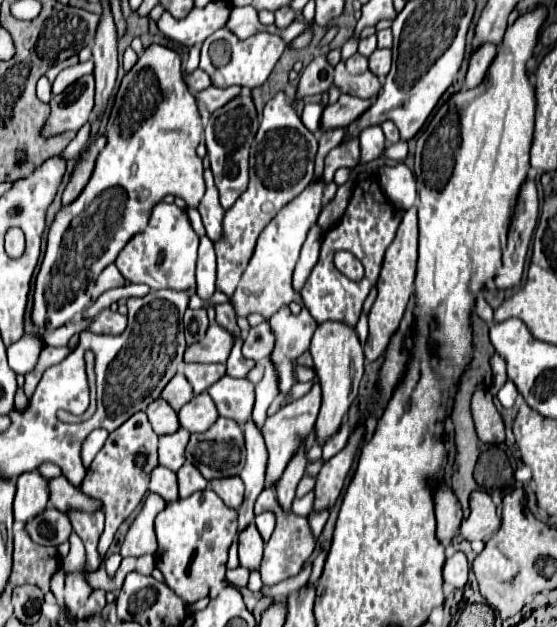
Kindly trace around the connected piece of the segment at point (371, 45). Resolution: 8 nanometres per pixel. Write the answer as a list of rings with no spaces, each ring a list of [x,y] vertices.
[[[370,35],[366,39],[360,39],[358,53],[362,53],[364,57],[370,57],[374,51],[376,51],[376,35]]]

